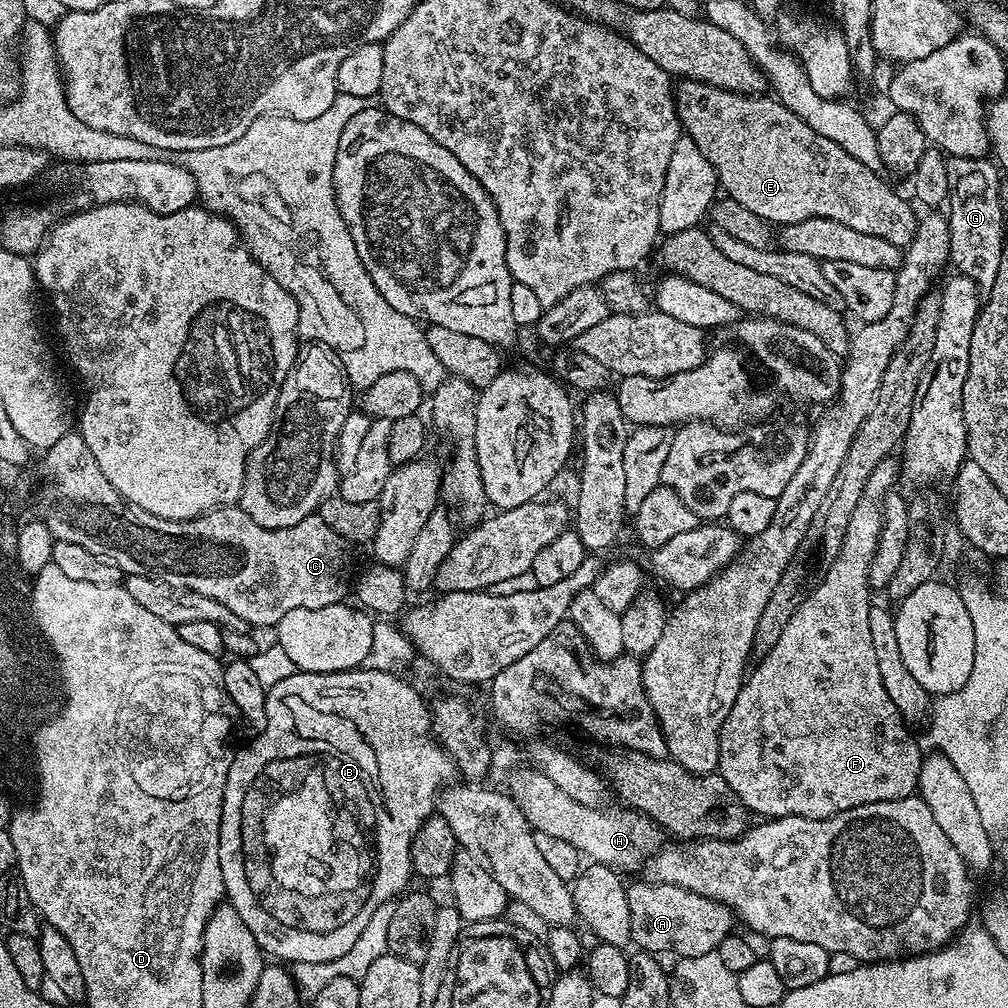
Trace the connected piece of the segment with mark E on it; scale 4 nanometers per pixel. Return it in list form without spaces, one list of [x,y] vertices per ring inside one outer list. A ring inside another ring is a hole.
[[[681,79],[675,85],[674,99],[676,101],[676,119],[680,123],[683,135],[691,140],[693,146],[704,155],[704,161],[712,167],[716,175],[716,183],[722,189],[723,195],[727,199],[738,202],[746,210],[753,212],[759,220],[765,221],[772,226],[774,224],[776,224],[775,226],[783,226],[785,224],[793,224],[794,222],[802,222],[806,218],[832,218],[834,222],[840,222],[842,226],[850,226],[850,230],[859,230],[862,234],[886,236],[889,240],[899,242],[904,246],[911,242],[912,233],[916,231],[918,216],[917,213],[914,214],[908,209],[907,202],[894,189],[890,188],[882,177],[876,176],[880,174],[877,174],[862,162],[850,158],[850,154],[846,154],[846,150],[842,150],[842,146],[830,142],[830,138],[822,138],[822,134],[810,130],[810,126],[806,126],[806,122],[802,122],[802,118],[798,118],[798,114],[786,110],[786,106],[782,106],[779,100],[769,98],[764,94],[727,92],[721,88],[712,88],[709,84],[703,84],[697,80],[685,79]]]

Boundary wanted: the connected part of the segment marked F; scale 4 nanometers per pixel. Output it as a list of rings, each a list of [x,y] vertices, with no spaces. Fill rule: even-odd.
[[[887,458],[878,462],[873,473],[866,481],[863,498],[850,514],[849,526],[843,535],[835,560],[827,565],[827,570],[823,573],[822,579],[816,587],[805,595],[804,601],[794,611],[793,617],[782,627],[782,634],[778,637],[778,642],[766,655],[759,657],[756,669],[754,667],[747,673],[744,684],[741,686],[741,693],[738,694],[737,701],[734,702],[733,709],[724,721],[720,730],[720,763],[718,775],[726,782],[729,793],[735,796],[749,813],[760,815],[760,818],[775,818],[781,816],[801,816],[810,819],[826,819],[836,812],[841,812],[854,806],[866,806],[870,802],[886,802],[887,800],[897,800],[913,795],[917,791],[920,781],[920,761],[922,751],[916,745],[914,737],[908,733],[909,725],[905,723],[903,717],[890,696],[886,694],[886,689],[882,684],[881,671],[878,670],[877,655],[874,654],[874,645],[870,638],[870,622],[868,621],[868,610],[870,600],[870,569],[872,559],[878,546],[878,538],[882,530],[882,508],[879,503],[869,500],[870,496],[880,496],[884,498],[893,491],[896,484],[896,476],[901,475],[899,463],[895,459]]]

